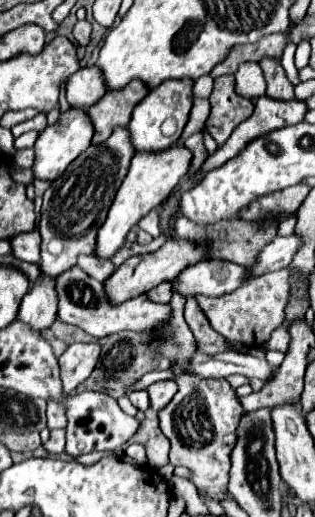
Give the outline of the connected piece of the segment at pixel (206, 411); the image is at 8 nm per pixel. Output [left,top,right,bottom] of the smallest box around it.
[158,372,244,500]

